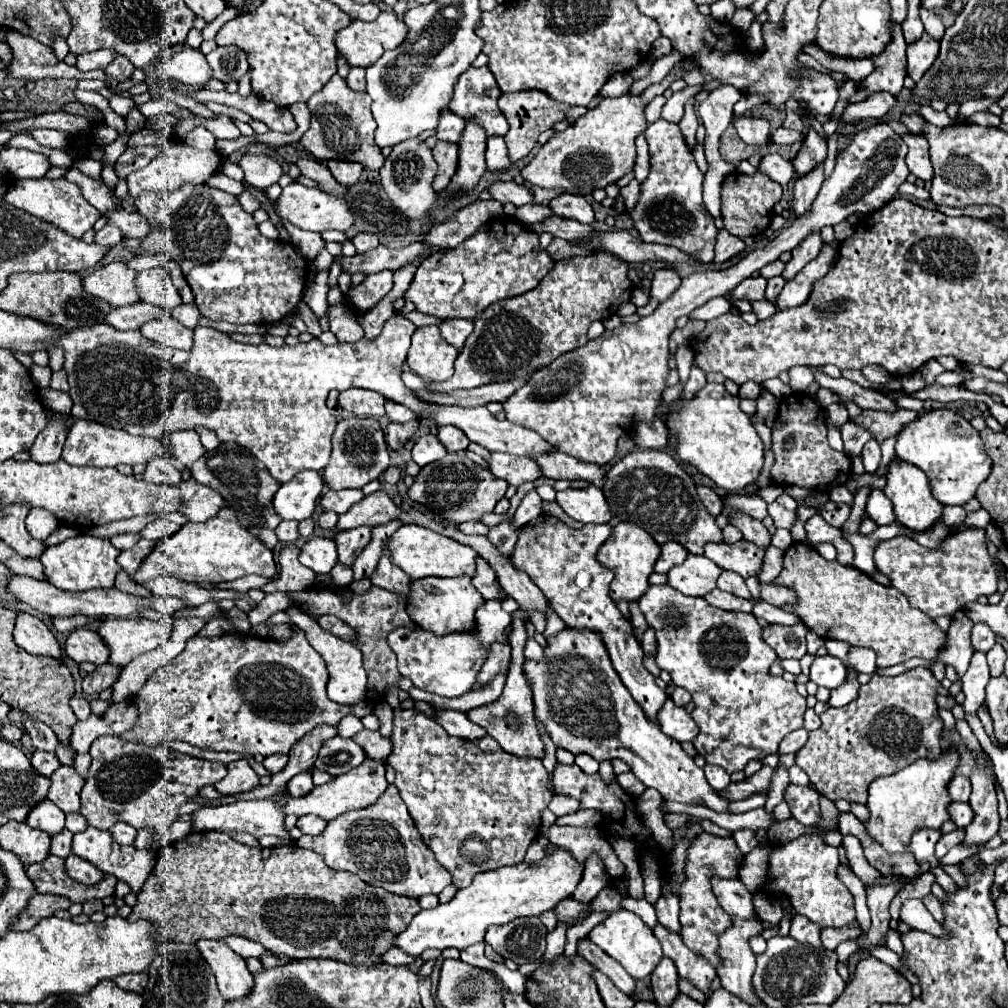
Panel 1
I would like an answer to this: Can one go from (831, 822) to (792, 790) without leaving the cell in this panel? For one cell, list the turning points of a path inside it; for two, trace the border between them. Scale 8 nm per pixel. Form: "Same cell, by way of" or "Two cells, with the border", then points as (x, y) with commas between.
Two cells, with the border (816, 827), (818, 825), (819, 819), (821, 818), (821, 808), (819, 803), (821, 796)

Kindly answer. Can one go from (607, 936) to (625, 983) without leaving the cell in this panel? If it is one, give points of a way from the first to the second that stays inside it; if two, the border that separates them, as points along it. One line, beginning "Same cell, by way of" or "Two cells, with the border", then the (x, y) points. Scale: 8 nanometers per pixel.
Two cells, with the border (588, 937), (595, 945), (598, 945), (606, 952), (608, 956), (617, 960), (635, 981)

